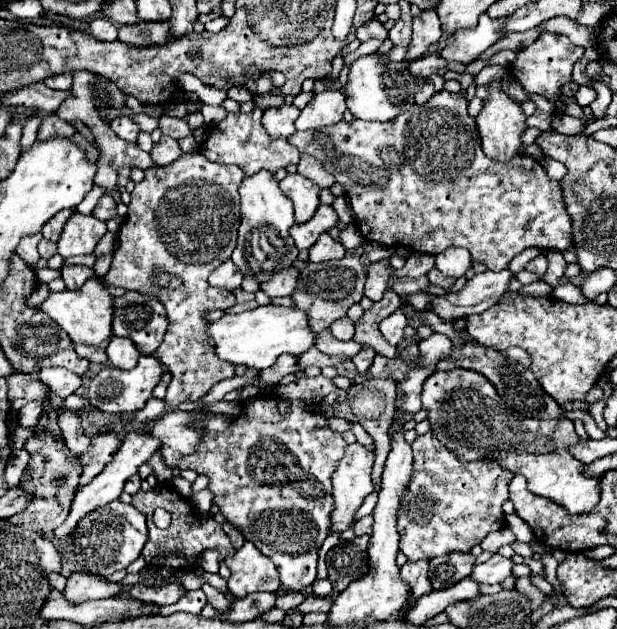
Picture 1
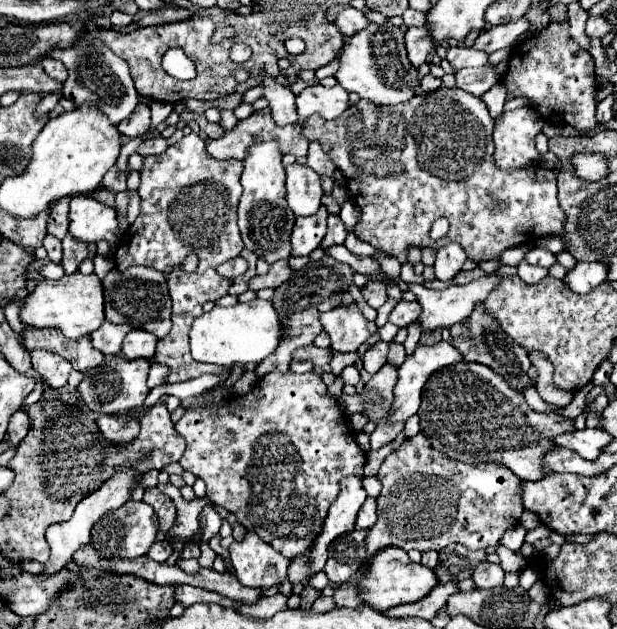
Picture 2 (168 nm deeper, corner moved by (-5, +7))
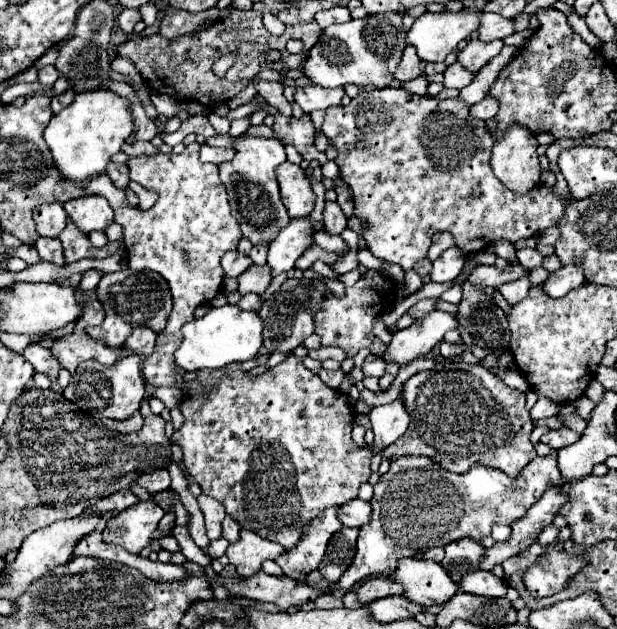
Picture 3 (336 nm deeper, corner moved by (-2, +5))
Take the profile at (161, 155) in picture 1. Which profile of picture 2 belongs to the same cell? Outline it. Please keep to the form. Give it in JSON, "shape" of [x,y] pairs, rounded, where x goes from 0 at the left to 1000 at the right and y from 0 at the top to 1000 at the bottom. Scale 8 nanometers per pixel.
{"shape":[[[254,215],[254,218],[245,218],[238,221],[225,237],[222,243],[232,246],[232,250],[241,250],[241,246],[264,246],[274,234],[274,221],[267,221],[264,215]]]}

